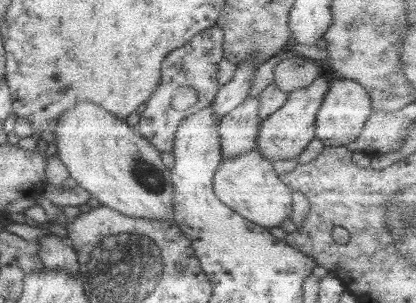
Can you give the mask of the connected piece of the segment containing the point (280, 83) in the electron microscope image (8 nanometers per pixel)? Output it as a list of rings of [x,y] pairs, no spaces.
[[[293,55],[277,62],[272,70],[272,83],[281,92],[288,93],[309,86],[309,83],[319,76],[320,67],[321,63],[313,59]]]

